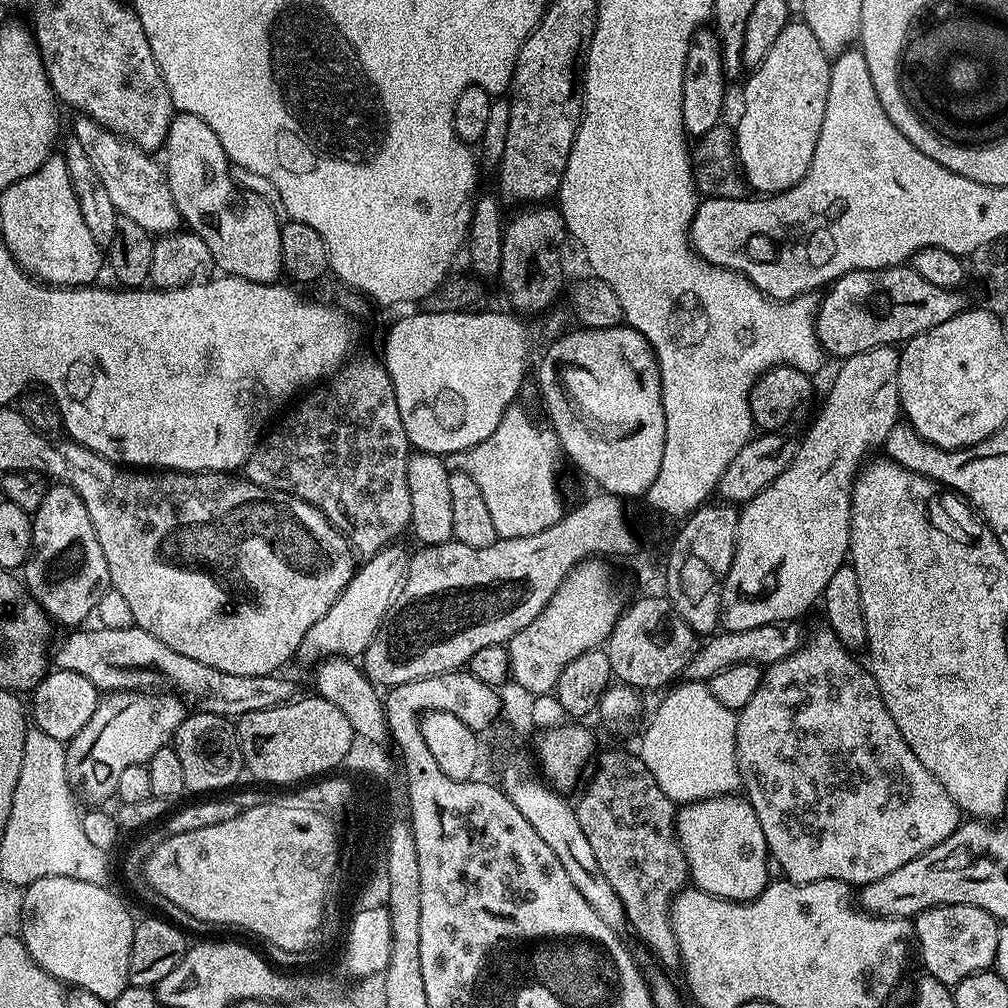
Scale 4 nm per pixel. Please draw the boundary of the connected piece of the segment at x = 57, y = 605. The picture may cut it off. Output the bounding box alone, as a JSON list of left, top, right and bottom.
[31,482,108,625]

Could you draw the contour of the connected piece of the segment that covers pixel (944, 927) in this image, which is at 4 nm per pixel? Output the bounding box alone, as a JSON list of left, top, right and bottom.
[914,904,1000,986]

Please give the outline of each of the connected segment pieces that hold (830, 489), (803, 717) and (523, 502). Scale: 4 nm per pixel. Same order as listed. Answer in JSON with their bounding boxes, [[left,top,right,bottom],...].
[[720,346,901,631],[736,626,962,886],[455,405,564,540]]

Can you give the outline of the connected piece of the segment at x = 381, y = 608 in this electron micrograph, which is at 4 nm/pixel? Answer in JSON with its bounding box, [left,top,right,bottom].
[295,542,410,666]

